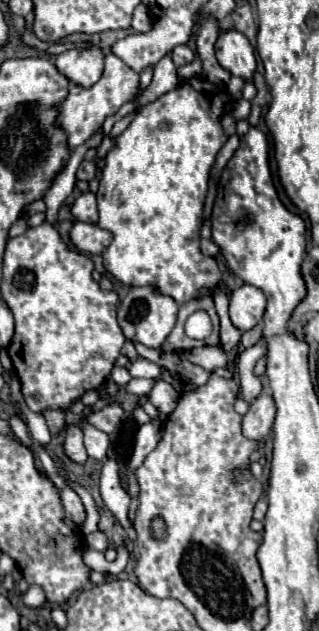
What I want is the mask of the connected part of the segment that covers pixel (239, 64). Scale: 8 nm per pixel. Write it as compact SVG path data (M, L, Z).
M236 29L220 31L220 37L216 41L216 57L218 63L232 75L238 75L242 79L252 79L252 73L256 69L256 57L244 33Z

